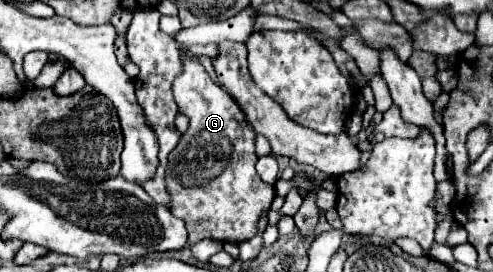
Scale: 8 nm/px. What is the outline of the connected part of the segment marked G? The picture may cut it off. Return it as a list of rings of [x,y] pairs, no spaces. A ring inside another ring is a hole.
[[[178,48],[182,58],[182,72],[172,82],[174,100],[182,114],[188,116],[190,126],[182,134],[178,146],[168,154],[168,168],[166,168],[166,190],[170,194],[170,212],[186,222],[188,230],[188,244],[196,244],[204,238],[218,240],[218,242],[234,242],[240,244],[250,240],[256,234],[256,224],[264,208],[272,204],[274,186],[266,186],[256,174],[256,152],[254,152],[254,138],[256,132],[246,122],[246,114],[242,108],[226,94],[222,86],[212,82],[208,72],[198,62],[198,56],[188,54],[186,48]]]

